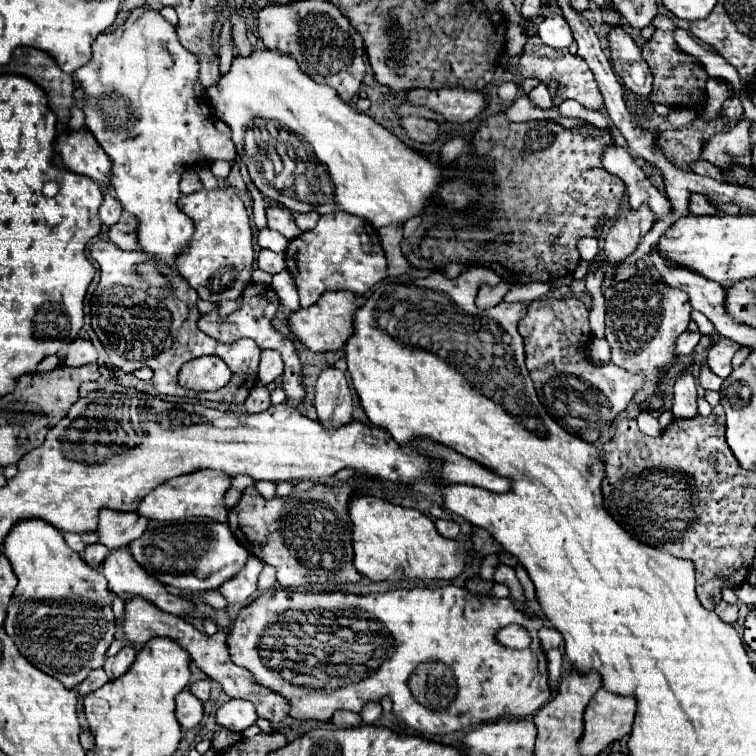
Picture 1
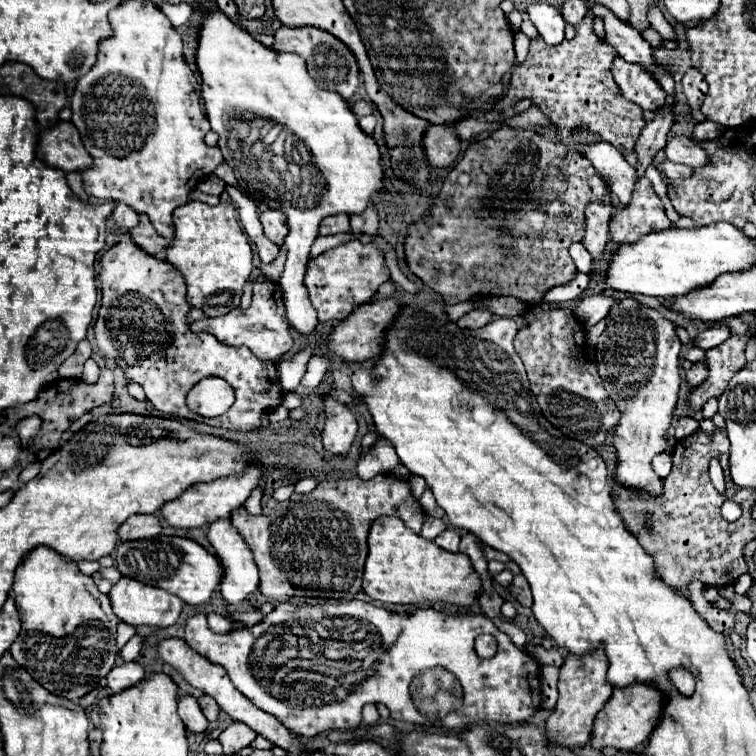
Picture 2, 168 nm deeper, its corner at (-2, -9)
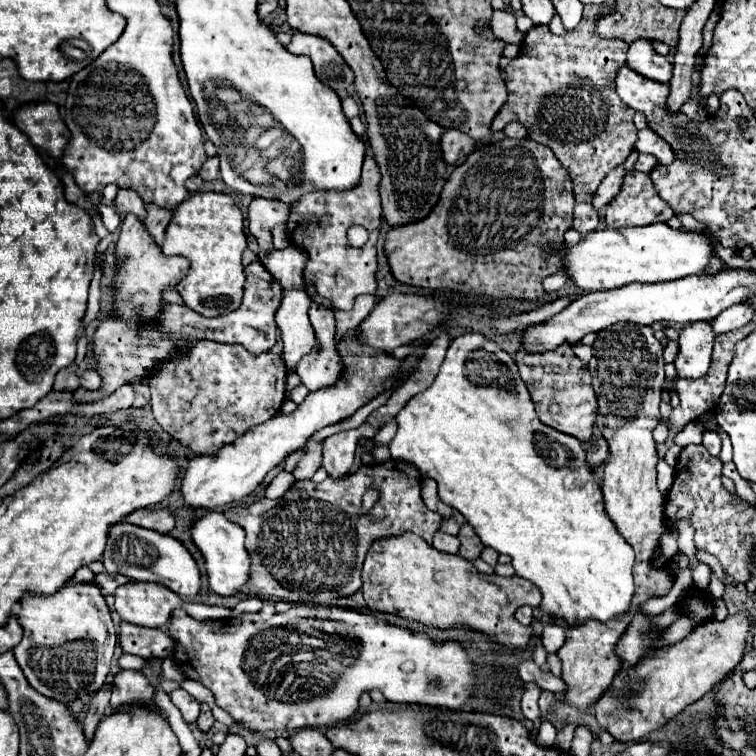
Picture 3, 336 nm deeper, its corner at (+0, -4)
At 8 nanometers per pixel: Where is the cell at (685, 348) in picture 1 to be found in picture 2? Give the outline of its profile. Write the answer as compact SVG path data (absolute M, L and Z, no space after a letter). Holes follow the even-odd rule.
M718 326L718 328L708 328L708 330L704 330L704 332L700 332L698 336L696 336L696 340L694 340L694 344L698 346L698 348L702 348L702 350L710 350L710 348L714 348L714 346L718 346L718 344L722 344L724 340L728 340L728 332L726 332L726 328L722 326Z

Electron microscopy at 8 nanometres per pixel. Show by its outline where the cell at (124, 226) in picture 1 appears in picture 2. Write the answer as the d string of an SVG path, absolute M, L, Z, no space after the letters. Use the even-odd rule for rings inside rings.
M146 214L140 216L138 226L132 228L128 232L128 236L136 242L138 248L142 248L146 254L152 254L152 256L160 254L166 248L166 240L162 240L162 236L158 236L158 232L154 232Z

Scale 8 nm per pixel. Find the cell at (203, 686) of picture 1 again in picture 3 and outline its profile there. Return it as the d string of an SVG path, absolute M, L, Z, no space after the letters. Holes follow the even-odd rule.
M202 705L202 711L200 711L200 717L196 719L196 723L194 723L200 731L204 731L204 733L208 733L210 729L212 729L212 725L214 725L214 717L212 717L212 711L210 711L210 707L208 705Z

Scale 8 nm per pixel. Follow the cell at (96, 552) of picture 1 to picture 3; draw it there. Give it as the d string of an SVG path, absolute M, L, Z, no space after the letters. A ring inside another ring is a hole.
M100 573L100 575L96 575L96 585L98 587L102 587L106 593L114 593L120 585L124 585L124 583L128 583L128 577L126 575L120 575L120 573Z

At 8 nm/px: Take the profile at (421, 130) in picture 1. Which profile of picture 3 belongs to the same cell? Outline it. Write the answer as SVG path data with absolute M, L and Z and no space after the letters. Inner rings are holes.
M448 129L444 133L444 139L440 141L440 145L442 145L442 153L444 153L446 163L454 165L456 161L460 161L462 157L466 157L474 151L476 141L458 129Z

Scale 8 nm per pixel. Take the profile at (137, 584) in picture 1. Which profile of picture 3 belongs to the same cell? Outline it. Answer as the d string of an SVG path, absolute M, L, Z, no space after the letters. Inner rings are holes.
M126 583L116 589L116 611L122 621L140 627L164 627L182 599L158 583Z

